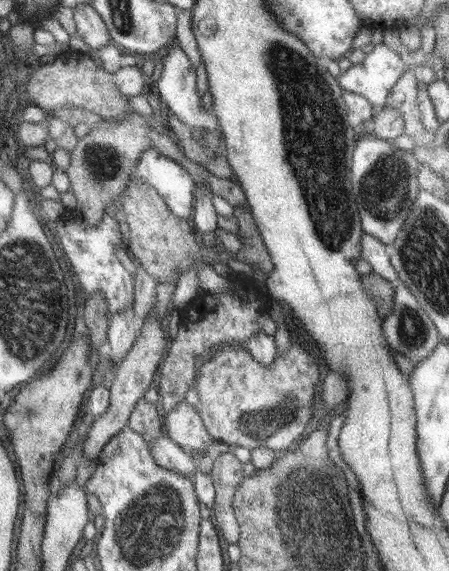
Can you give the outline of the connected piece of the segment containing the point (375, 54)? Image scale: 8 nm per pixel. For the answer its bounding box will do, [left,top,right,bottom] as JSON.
[338,42,406,109]

